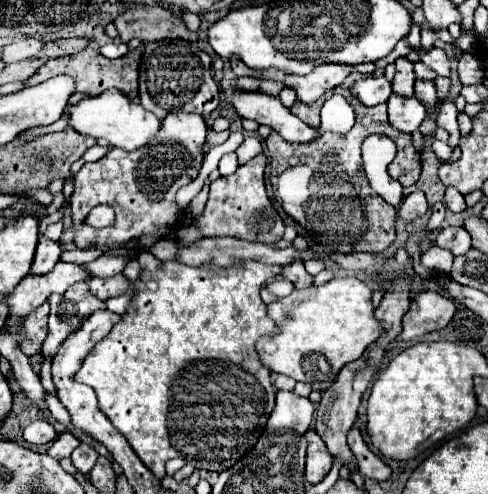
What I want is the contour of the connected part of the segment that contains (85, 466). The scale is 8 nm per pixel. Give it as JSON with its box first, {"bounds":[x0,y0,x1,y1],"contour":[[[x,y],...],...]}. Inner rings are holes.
{"bounds":[71,443,99,475],"contour":[[[81,443],[81,445],[71,453],[71,463],[73,463],[73,467],[77,469],[77,473],[87,475],[87,473],[93,469],[97,457],[99,457],[99,455],[95,453],[95,449],[93,449],[91,445]]]}

